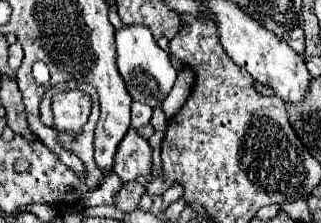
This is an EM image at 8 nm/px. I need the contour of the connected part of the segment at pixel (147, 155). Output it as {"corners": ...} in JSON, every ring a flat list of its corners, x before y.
{"corners":[[130,129,122,139,114,157,114,173,122,183,130,183,140,175,152,173,152,147,136,133,136,129]]}

